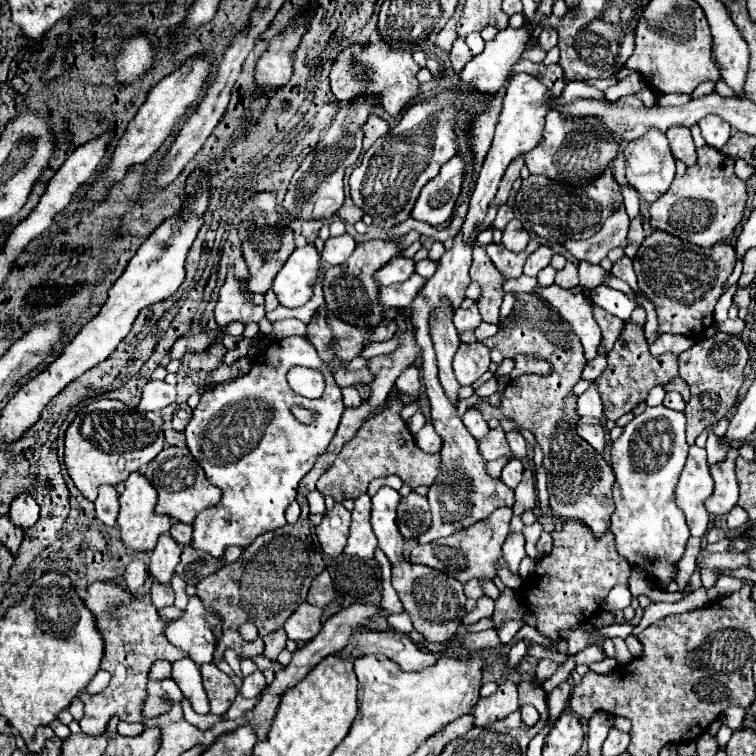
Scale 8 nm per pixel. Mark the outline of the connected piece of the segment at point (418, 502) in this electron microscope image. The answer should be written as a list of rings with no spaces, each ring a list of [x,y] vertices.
[[[410,492],[400,500],[400,508],[396,510],[396,524],[406,540],[416,538],[420,532],[426,532],[430,528],[430,522],[432,516],[426,496]]]

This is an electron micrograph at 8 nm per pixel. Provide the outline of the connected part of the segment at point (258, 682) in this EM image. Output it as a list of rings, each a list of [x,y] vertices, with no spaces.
[[[256,670],[254,674],[250,674],[250,676],[246,676],[244,678],[244,684],[242,684],[242,696],[244,698],[256,698],[256,696],[260,696],[260,692],[264,690],[264,686],[266,686],[266,680],[264,680],[264,674],[260,672],[260,670]]]

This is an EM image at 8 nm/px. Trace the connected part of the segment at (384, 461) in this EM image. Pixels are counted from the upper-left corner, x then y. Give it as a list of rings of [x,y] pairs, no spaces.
[[[392,400],[384,412],[364,422],[356,436],[342,448],[342,452],[336,456],[334,464],[320,476],[318,490],[324,496],[332,496],[336,502],[342,502],[346,498],[358,498],[366,492],[370,480],[384,478],[384,476],[400,476],[404,484],[408,484],[412,490],[418,486],[432,486],[440,474],[440,456],[428,454],[420,450],[414,442],[414,436],[410,434],[406,422],[400,418],[402,404],[398,400]]]

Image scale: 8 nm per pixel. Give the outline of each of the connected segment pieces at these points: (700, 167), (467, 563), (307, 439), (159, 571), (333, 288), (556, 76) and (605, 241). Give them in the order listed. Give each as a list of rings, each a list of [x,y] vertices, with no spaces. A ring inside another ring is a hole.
[[[702,146],[698,148],[698,162],[682,178],[674,178],[668,192],[650,206],[650,226],[710,248],[710,244],[722,242],[734,232],[742,220],[746,200],[746,182],[734,174],[734,160],[712,146]]]
[[[498,508],[496,512],[492,512],[492,516],[488,516],[488,520],[480,520],[480,522],[468,526],[468,528],[460,528],[452,536],[440,538],[438,542],[416,546],[410,552],[408,562],[436,568],[436,570],[456,578],[458,582],[466,582],[470,578],[488,578],[488,580],[492,580],[496,576],[494,562],[496,562],[496,558],[502,556],[500,548],[502,548],[502,544],[508,536],[510,518],[512,518],[512,508]]]
[[[288,336],[282,340],[272,340],[260,352],[260,356],[256,356],[254,360],[256,362],[252,364],[248,374],[238,376],[234,380],[220,382],[210,392],[202,394],[200,404],[196,406],[196,410],[192,414],[192,420],[188,422],[188,426],[184,430],[186,446],[188,446],[190,454],[204,468],[206,478],[222,490],[222,500],[216,506],[200,512],[200,516],[196,516],[196,522],[192,524],[194,526],[192,548],[202,550],[214,558],[222,558],[224,550],[228,546],[246,548],[248,544],[252,544],[252,540],[256,536],[260,536],[268,530],[276,530],[286,524],[284,512],[290,506],[290,502],[294,502],[294,498],[296,498],[298,482],[308,474],[308,470],[314,466],[318,456],[326,452],[326,448],[338,428],[340,416],[344,412],[342,392],[340,392],[338,384],[334,382],[334,376],[322,368],[322,360],[318,358],[316,350],[304,336]],[[292,366],[308,366],[308,368],[318,368],[324,372],[326,388],[324,388],[322,398],[308,400],[300,394],[296,394],[288,386],[286,372]],[[294,406],[302,406],[302,408],[308,408],[310,412],[314,412],[314,416],[316,416],[314,422],[304,424],[298,418],[294,418],[290,412],[290,408],[294,408]]]
[[[170,534],[160,536],[156,548],[150,554],[150,574],[154,576],[156,582],[170,582],[174,576],[174,568],[180,562],[180,546],[176,544],[176,540],[172,540]]]
[[[408,232],[402,236],[402,244],[390,244],[382,240],[366,240],[356,244],[356,250],[352,256],[340,264],[340,266],[330,266],[326,270],[326,280],[324,280],[324,298],[326,298],[326,308],[340,320],[354,324],[358,328],[368,328],[378,324],[384,318],[384,308],[378,302],[378,284],[374,280],[374,274],[378,268],[390,262],[398,254],[402,246],[410,246],[412,242],[420,240],[418,232]]]
[[[520,58],[520,60],[514,64],[510,76],[520,74],[520,72],[526,72],[526,74],[530,74],[530,76],[534,76],[534,78],[540,78],[540,82],[542,82],[544,86],[548,86],[554,96],[560,96],[560,94],[564,92],[564,88],[566,88],[564,70],[562,70],[558,64],[546,66],[546,64],[534,64],[534,62],[530,62],[530,60]]]
[[[616,206],[610,218],[604,222],[604,226],[588,240],[568,240],[564,248],[572,252],[578,260],[588,260],[592,264],[600,264],[602,258],[606,258],[608,252],[616,246],[626,246],[626,234],[628,234],[628,224],[630,218],[626,214],[624,206]]]

